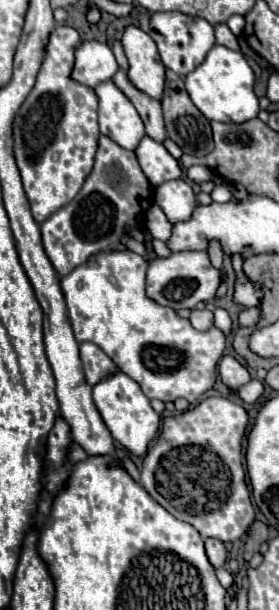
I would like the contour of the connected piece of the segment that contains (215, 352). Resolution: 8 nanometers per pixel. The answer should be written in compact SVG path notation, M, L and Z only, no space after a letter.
M100 251L94 253L86 263L78 265L72 273L60 277L60 287L70 309L70 323L78 343L96 343L126 375L140 383L148 399L174 401L178 397L188 399L192 405L214 387L216 367L224 355L226 337L220 329L210 331L192 329L188 319L182 319L174 309L162 307L146 297L146 267L148 261L134 251Z

